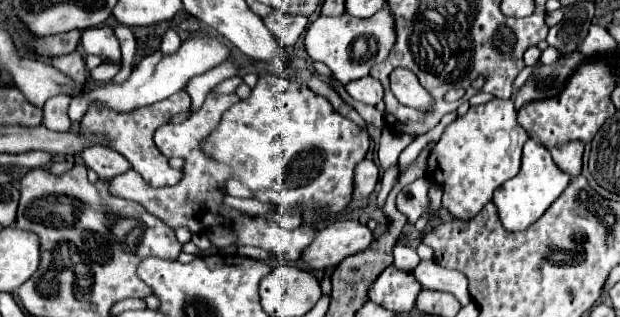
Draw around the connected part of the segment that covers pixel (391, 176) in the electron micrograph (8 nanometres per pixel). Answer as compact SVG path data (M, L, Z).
M397 164L385 170L383 180L381 180L381 190L379 190L379 194L377 194L377 204L379 204L379 206L385 204L385 198L387 198L387 194L391 192L391 188L397 184L397 178L399 178L399 166L397 166Z

